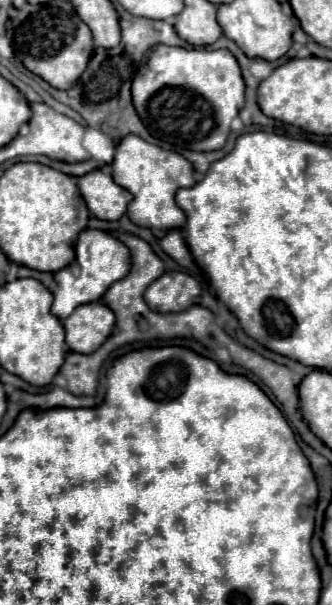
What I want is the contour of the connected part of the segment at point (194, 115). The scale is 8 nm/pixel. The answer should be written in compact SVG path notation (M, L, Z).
M158 45L148 57L142 59L142 65L132 81L132 101L152 137L162 141L172 149L194 149L194 151L214 151L222 149L232 119L244 107L244 81L238 67L238 61L228 49L206 51L206 49L184 49Z

